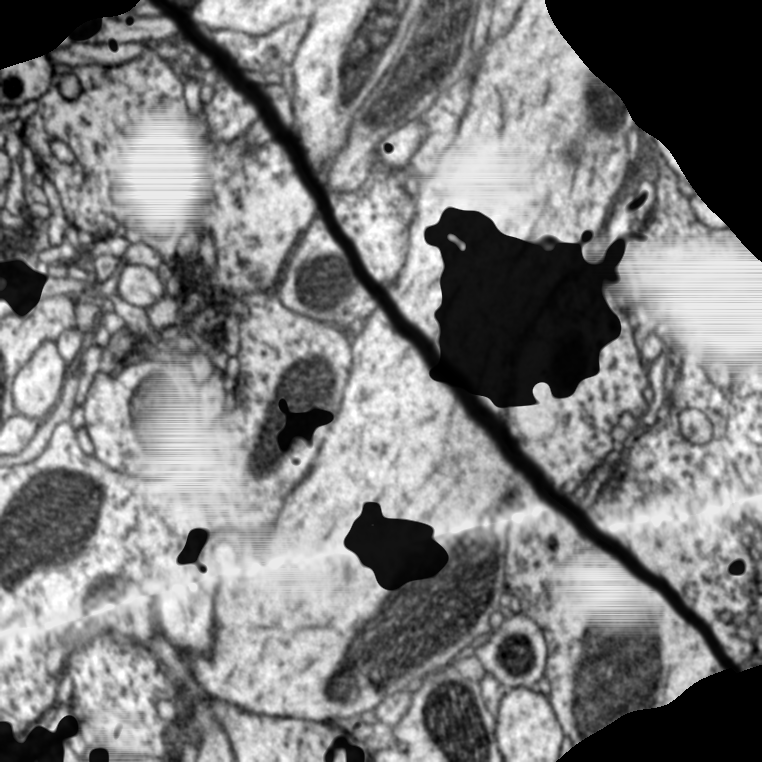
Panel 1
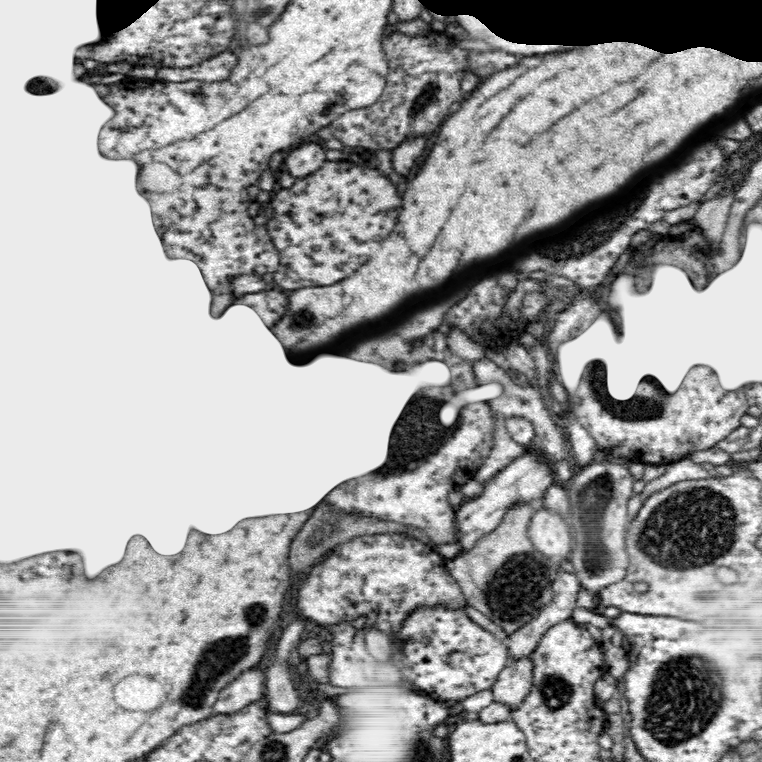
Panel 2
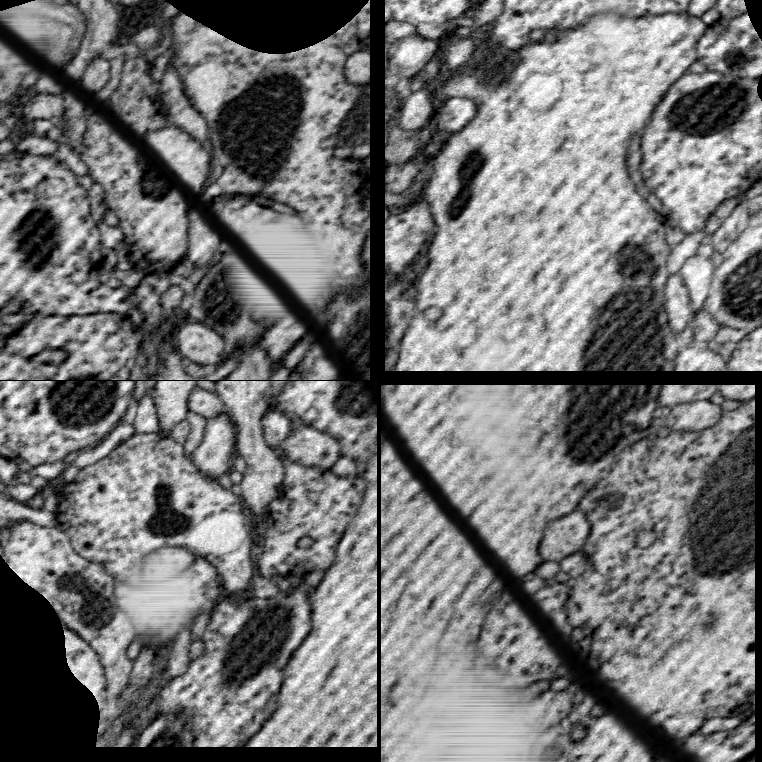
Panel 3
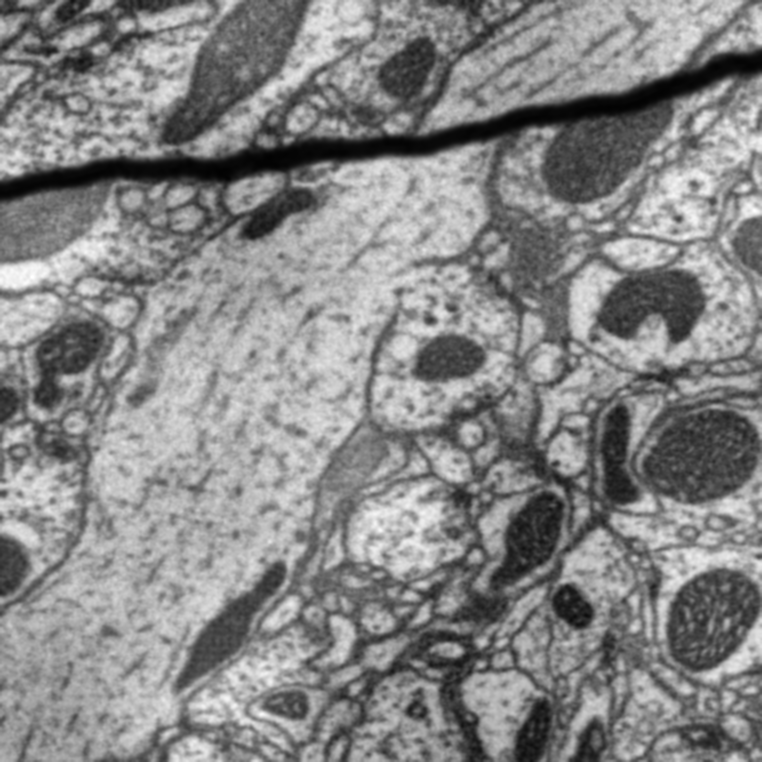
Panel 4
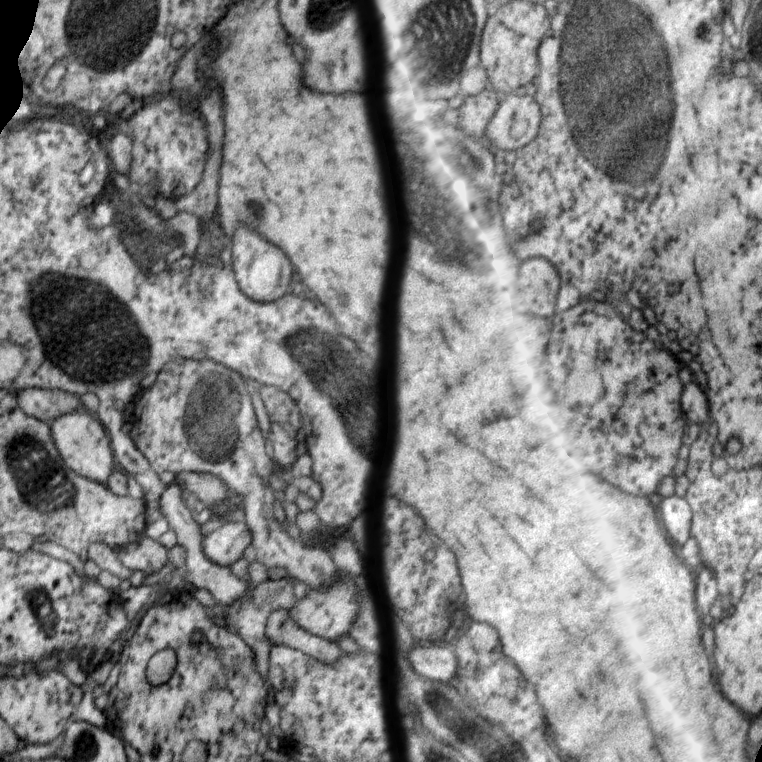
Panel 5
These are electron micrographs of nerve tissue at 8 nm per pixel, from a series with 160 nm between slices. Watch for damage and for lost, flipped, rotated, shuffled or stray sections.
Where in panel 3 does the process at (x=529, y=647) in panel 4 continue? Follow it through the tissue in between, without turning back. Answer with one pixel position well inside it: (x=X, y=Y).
(x=203, y=244)

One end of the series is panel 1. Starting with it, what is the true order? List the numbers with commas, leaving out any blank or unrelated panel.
1, 5, 3, 2, 4

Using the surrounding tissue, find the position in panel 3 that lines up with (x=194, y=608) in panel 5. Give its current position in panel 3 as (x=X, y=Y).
(x=123, y=347)

